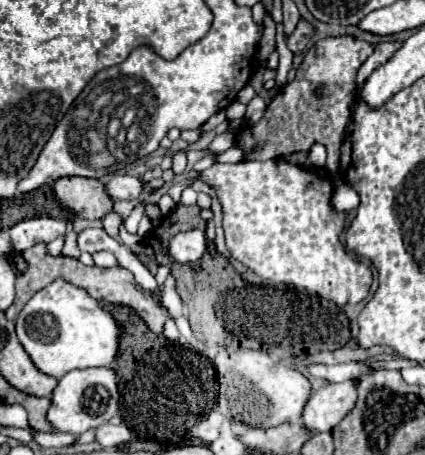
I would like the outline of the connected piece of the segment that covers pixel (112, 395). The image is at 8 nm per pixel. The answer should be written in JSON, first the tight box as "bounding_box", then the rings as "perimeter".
{"bounding_box":[48,368,118,434],"perimeter":[[[86,368],[72,370],[64,378],[60,378],[58,386],[52,392],[52,404],[48,408],[48,422],[62,432],[84,434],[90,428],[98,428],[118,414],[118,386],[116,374],[112,368]]]}

